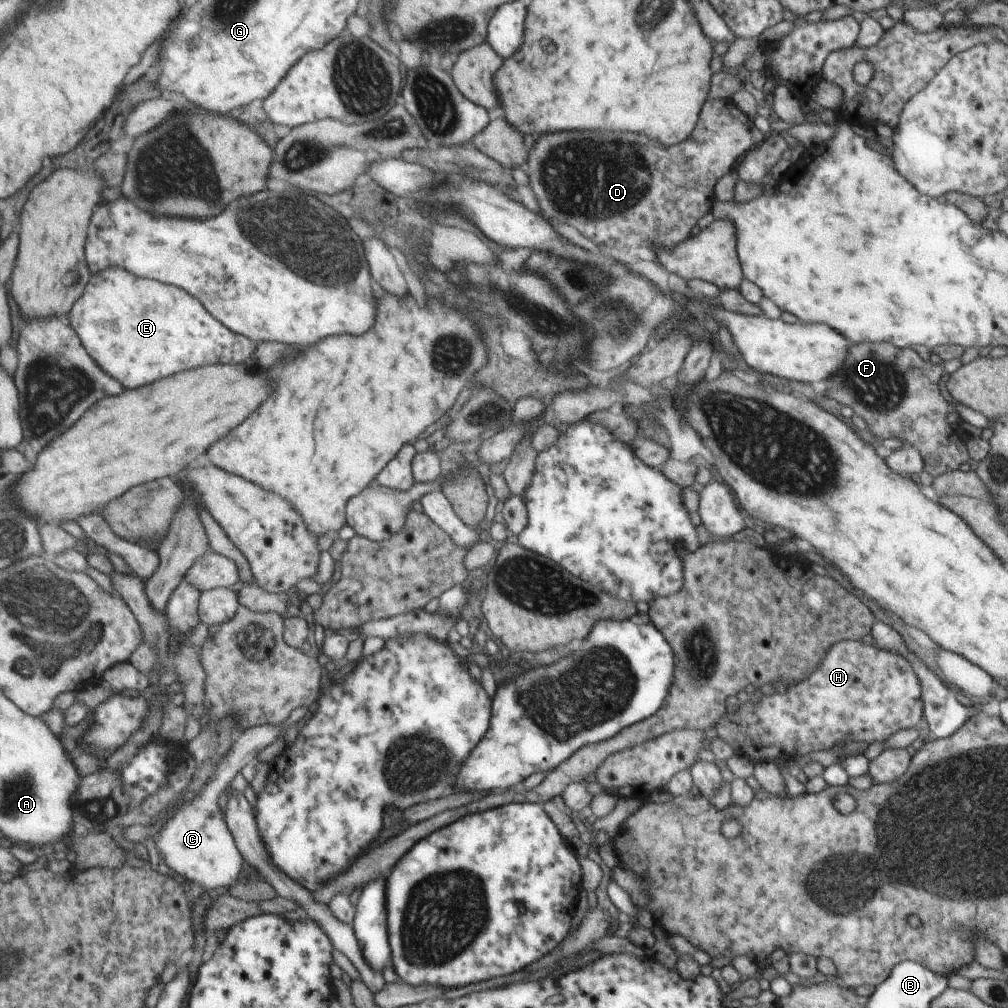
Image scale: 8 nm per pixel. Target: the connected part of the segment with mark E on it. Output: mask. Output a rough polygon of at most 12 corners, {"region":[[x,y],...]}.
{"region":[[123,268],[69,316],[125,388],[251,361],[177,286]]}

